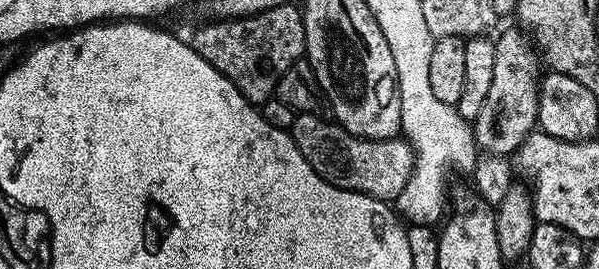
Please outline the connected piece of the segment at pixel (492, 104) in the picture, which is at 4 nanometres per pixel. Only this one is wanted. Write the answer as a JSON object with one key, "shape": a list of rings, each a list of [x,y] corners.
{"shape":[[[523,30],[504,31],[495,36],[494,78],[486,102],[474,121],[476,146],[481,152],[501,157],[511,156],[538,124],[538,97],[542,78],[542,59]]]}

